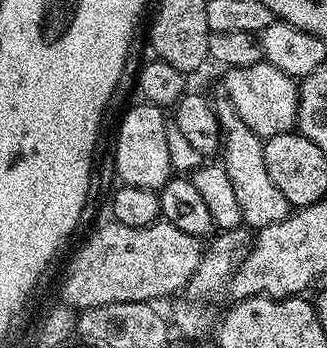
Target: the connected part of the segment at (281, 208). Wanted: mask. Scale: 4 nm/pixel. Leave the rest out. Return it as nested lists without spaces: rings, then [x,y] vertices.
[[[221,98],[215,104],[217,120],[221,124],[223,133],[223,152],[225,159],[223,165],[227,178],[231,180],[232,189],[235,190],[236,201],[241,211],[241,219],[250,229],[260,230],[271,226],[275,222],[285,220],[291,214],[291,206],[287,198],[283,198],[281,191],[271,182],[271,174],[267,174],[267,166],[263,162],[265,149],[262,137],[256,136],[235,114],[228,100]]]

